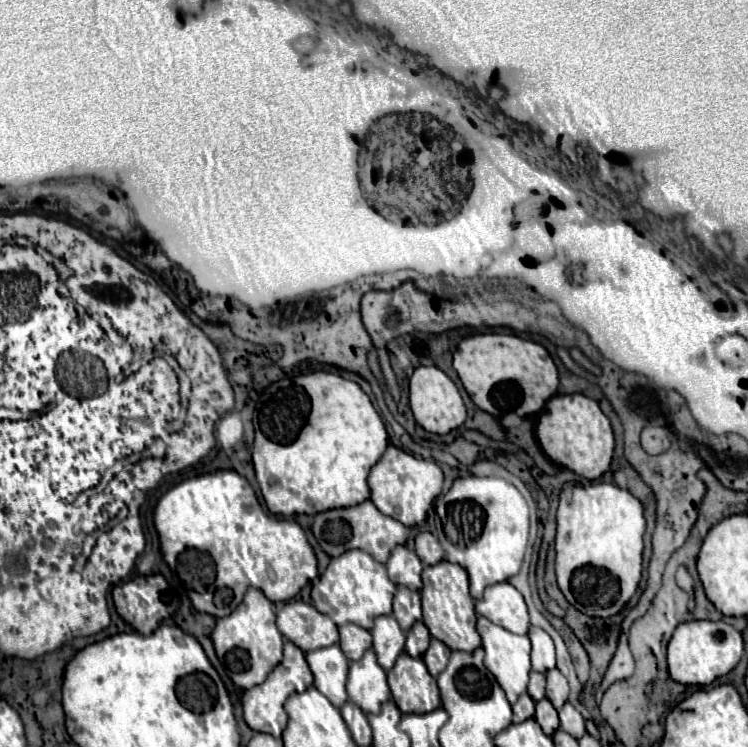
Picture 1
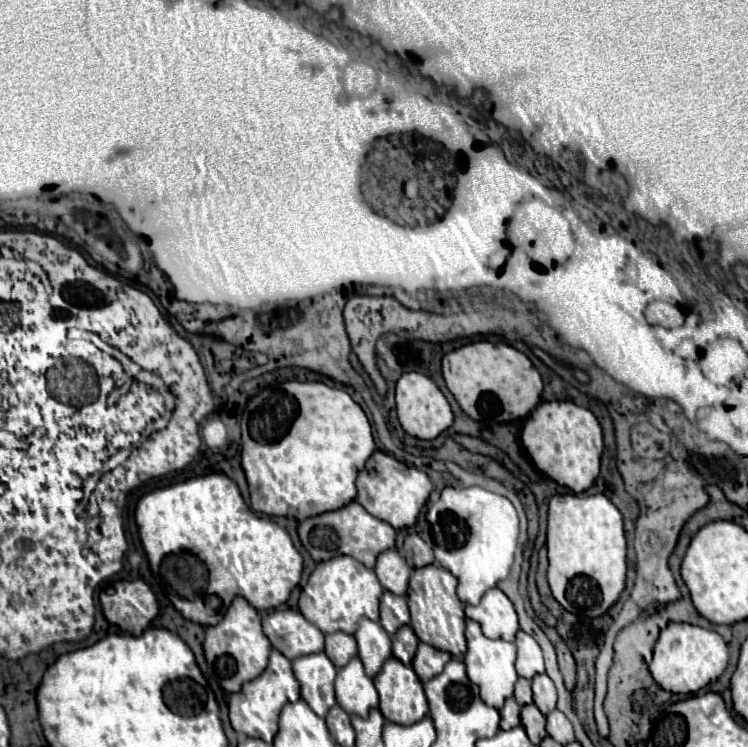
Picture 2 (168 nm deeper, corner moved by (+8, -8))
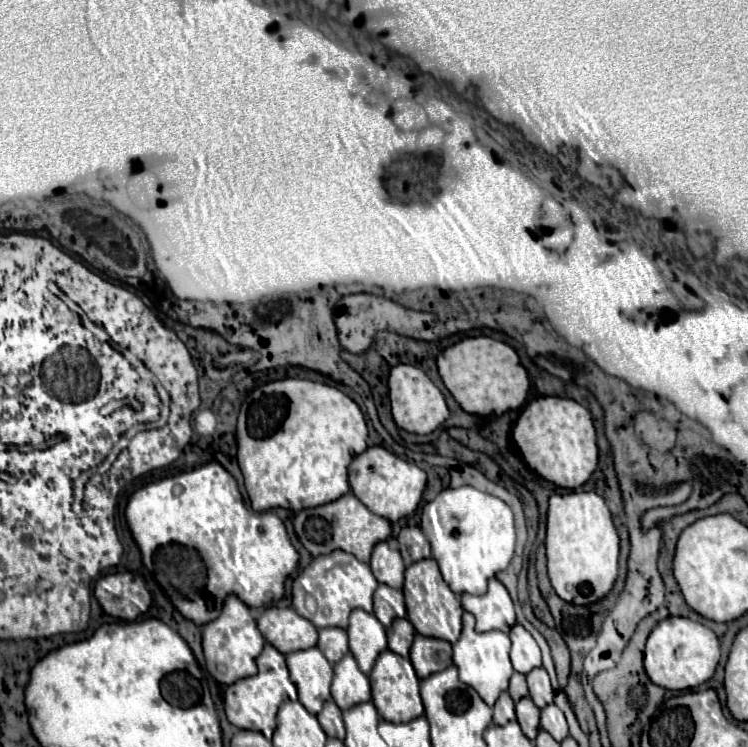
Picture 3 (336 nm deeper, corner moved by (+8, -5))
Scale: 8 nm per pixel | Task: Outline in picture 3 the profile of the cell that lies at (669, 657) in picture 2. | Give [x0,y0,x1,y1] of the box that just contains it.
[645,617,721,691]

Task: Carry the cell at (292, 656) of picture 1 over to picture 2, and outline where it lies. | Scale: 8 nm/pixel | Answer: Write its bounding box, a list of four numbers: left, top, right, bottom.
[235,649,300,730]

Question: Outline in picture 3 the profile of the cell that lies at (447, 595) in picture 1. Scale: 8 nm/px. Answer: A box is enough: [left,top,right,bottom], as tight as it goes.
[405,559,463,643]

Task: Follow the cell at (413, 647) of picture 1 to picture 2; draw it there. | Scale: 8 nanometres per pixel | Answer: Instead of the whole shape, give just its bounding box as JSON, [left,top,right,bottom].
[391,626,419,664]

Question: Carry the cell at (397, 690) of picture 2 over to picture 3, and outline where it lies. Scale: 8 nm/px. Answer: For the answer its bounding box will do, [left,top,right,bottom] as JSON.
[369,651,423,723]

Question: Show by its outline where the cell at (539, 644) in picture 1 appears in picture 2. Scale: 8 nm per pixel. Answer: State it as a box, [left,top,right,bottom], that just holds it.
[515,630,545,680]

